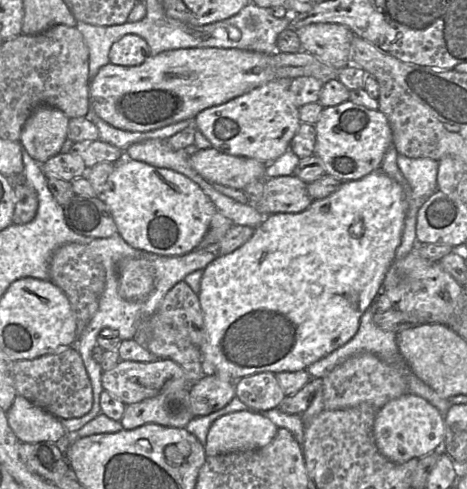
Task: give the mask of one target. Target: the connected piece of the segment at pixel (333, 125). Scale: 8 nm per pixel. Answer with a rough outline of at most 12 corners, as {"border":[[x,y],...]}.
{"border":[[325,107],[315,155],[326,175],[359,180],[393,143],[380,110]]}

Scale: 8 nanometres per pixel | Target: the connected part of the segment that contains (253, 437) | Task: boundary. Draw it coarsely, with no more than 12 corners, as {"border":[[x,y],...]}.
{"border":[[238,411],[213,422],[206,456],[269,445],[278,428]]}

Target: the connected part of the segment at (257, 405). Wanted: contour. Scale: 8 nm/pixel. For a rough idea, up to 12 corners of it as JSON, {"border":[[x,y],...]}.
{"border":[[273,373],[234,383],[236,397],[258,411],[286,397]]}

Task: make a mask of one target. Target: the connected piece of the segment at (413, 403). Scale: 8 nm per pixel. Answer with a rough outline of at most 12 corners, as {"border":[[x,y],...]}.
{"border":[[406,393],[377,411],[376,445],[395,463],[440,450],[445,422]]}

